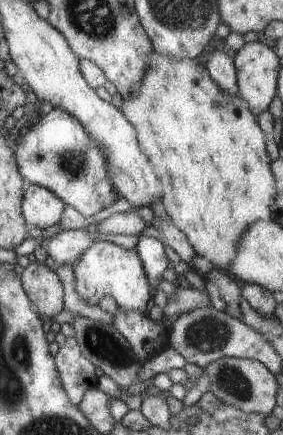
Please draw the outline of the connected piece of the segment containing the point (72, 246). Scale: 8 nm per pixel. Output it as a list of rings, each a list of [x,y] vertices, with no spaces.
[[[77,228],[53,235],[44,248],[59,266],[70,265],[74,273],[74,267],[78,265],[82,255],[93,245],[94,242],[89,237],[89,232],[83,228]]]

